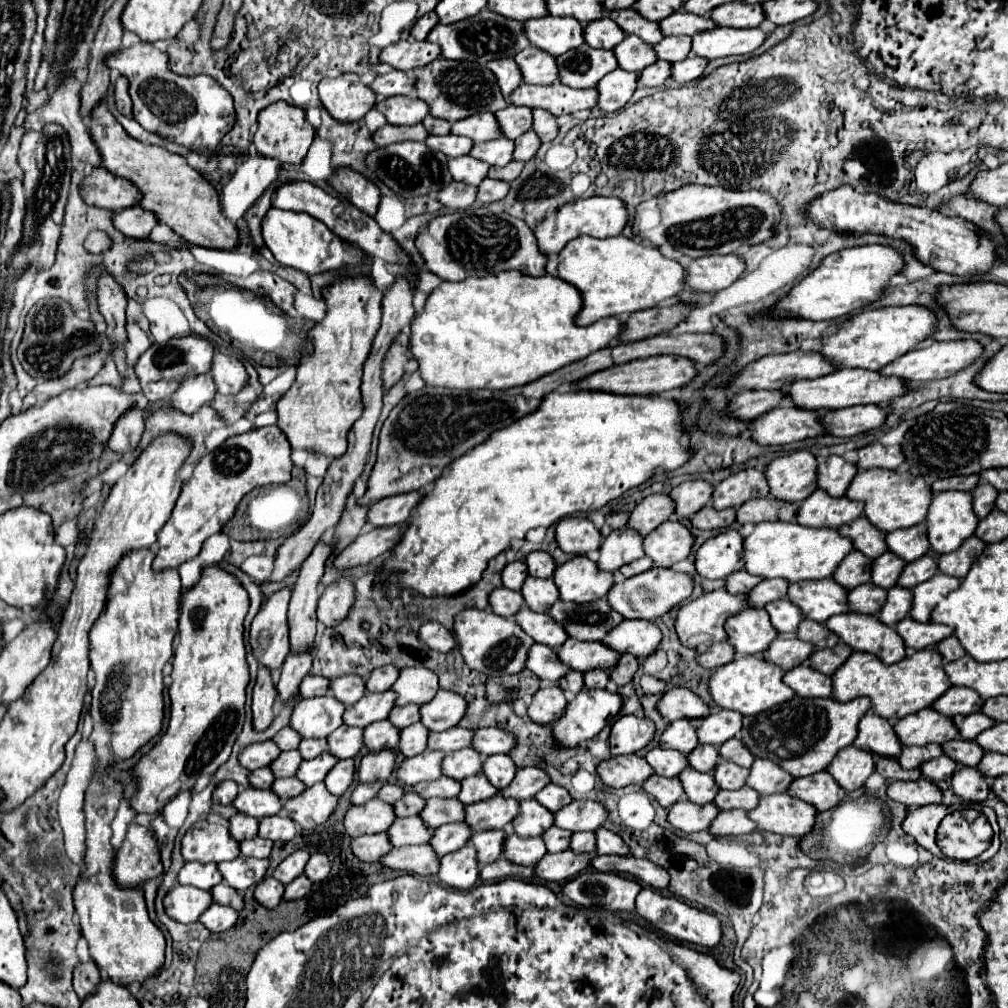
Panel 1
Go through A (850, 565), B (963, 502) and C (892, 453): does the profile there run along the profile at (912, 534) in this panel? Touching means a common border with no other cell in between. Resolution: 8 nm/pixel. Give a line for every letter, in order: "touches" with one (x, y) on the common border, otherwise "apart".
A: apart
B: touches (927, 535)
C: apart

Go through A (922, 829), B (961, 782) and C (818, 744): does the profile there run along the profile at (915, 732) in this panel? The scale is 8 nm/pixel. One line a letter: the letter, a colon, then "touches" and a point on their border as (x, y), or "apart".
A: apart
B: apart
C: apart

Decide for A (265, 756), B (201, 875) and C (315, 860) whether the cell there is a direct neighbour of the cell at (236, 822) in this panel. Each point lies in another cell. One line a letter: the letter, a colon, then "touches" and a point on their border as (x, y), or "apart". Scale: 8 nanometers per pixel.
A: apart
B: apart
C: apart

